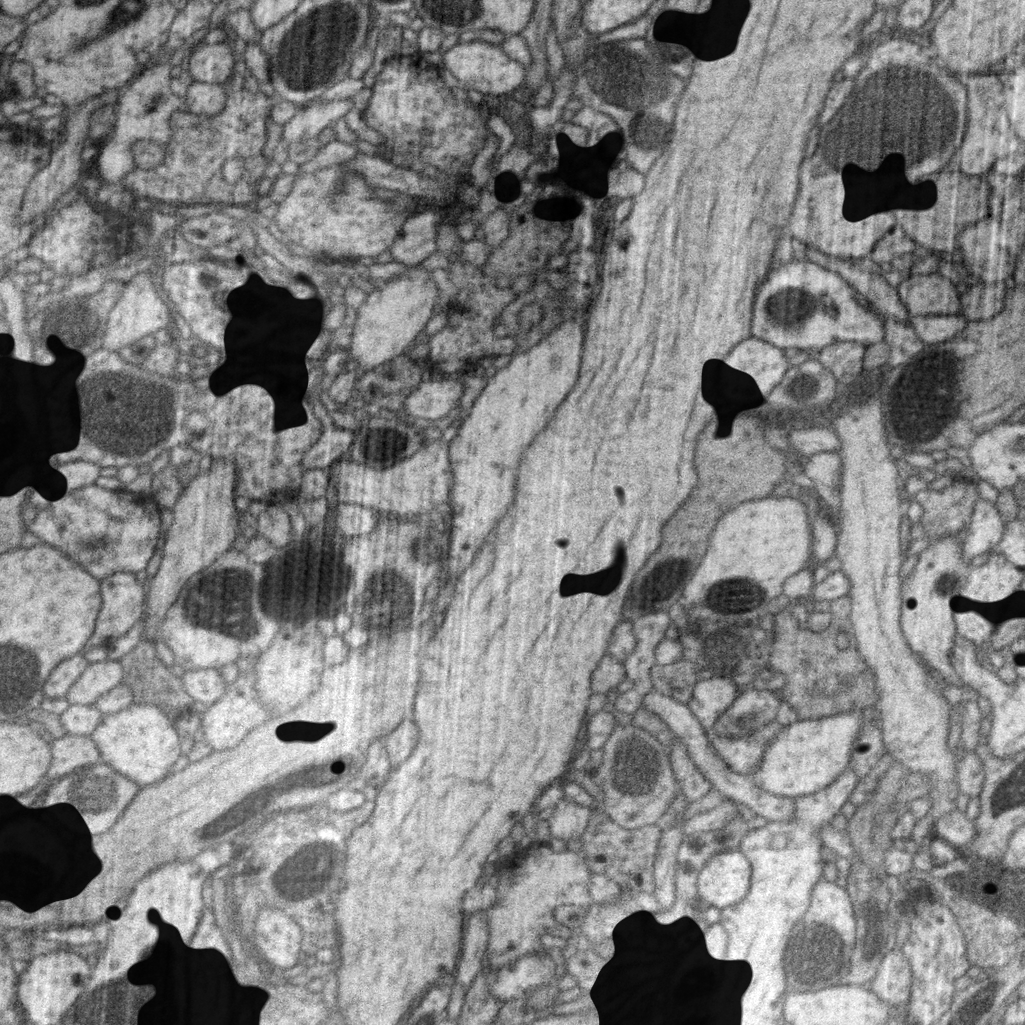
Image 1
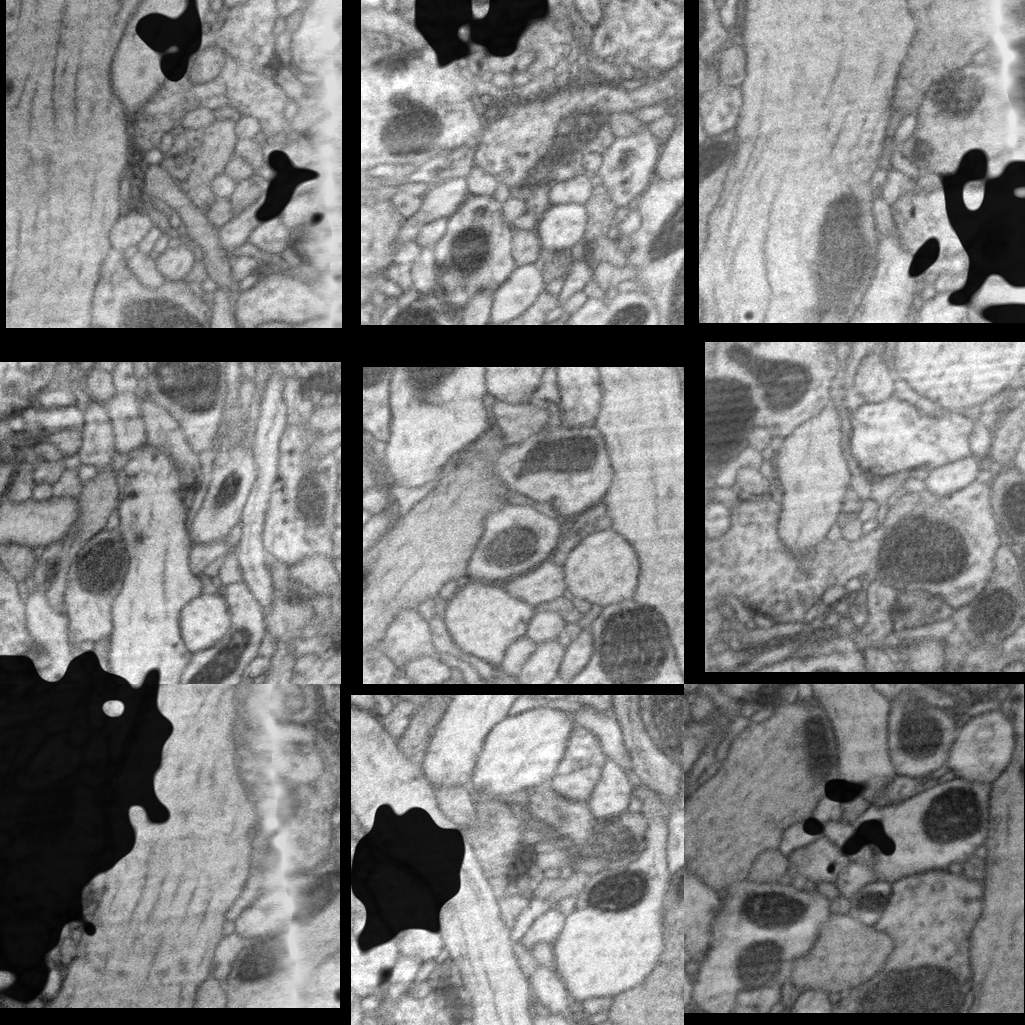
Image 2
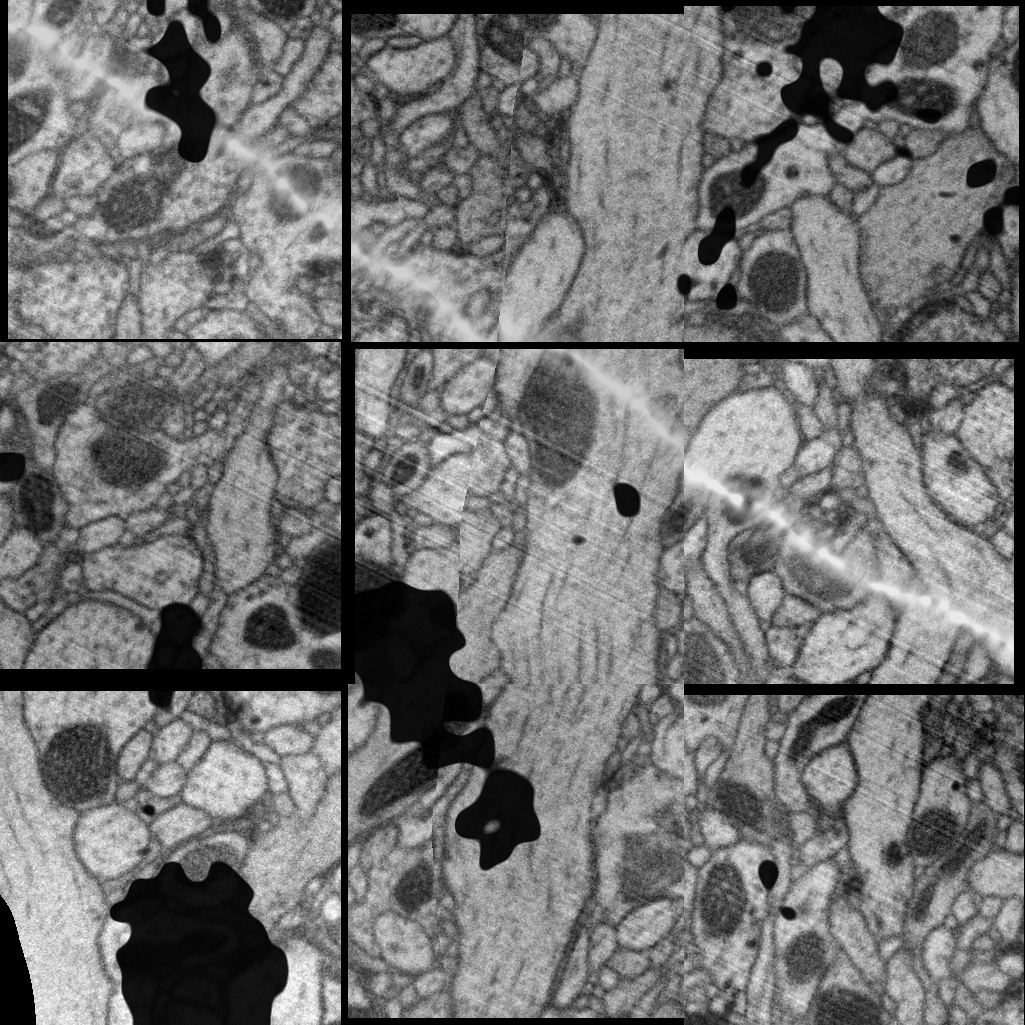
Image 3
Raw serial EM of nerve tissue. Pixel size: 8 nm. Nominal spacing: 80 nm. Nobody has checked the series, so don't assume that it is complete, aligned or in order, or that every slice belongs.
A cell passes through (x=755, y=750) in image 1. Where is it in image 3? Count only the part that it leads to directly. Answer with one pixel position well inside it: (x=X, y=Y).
(x=783, y=644)

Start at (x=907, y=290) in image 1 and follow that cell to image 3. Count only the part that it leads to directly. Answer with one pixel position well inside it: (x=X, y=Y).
(x=869, y=149)

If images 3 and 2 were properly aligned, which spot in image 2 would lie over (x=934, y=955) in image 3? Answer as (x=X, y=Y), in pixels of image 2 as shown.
(x=100, y=440)

